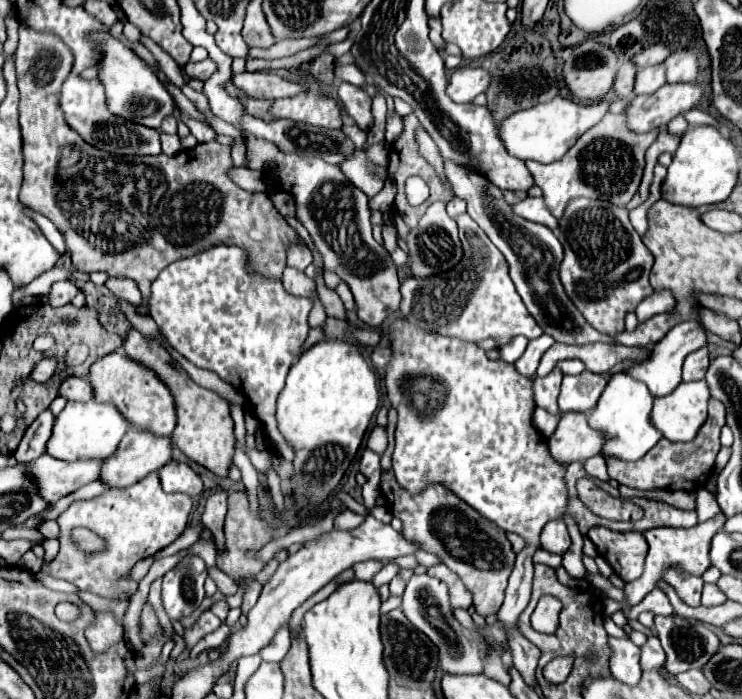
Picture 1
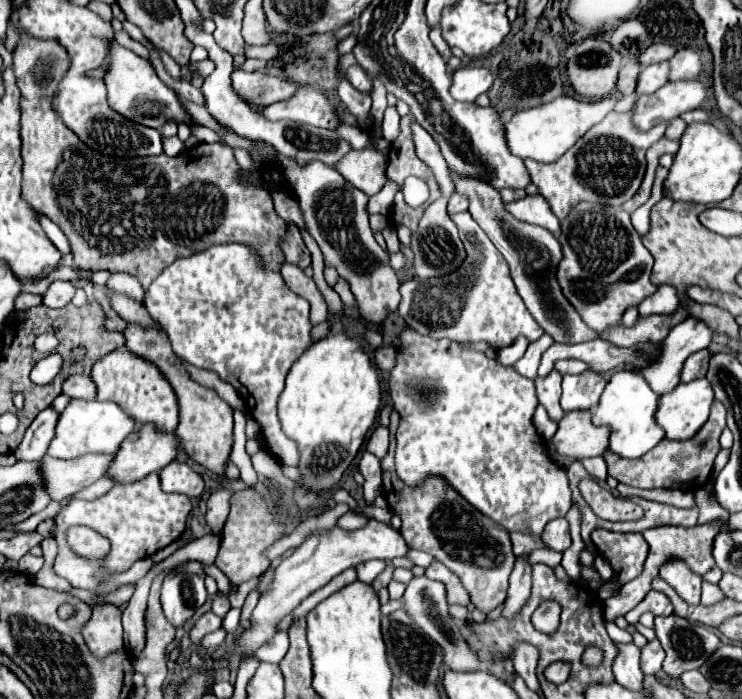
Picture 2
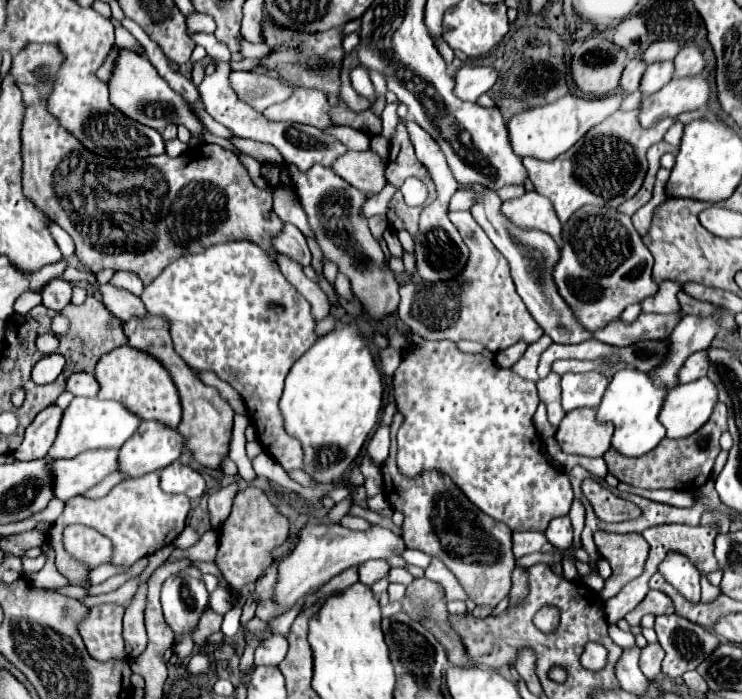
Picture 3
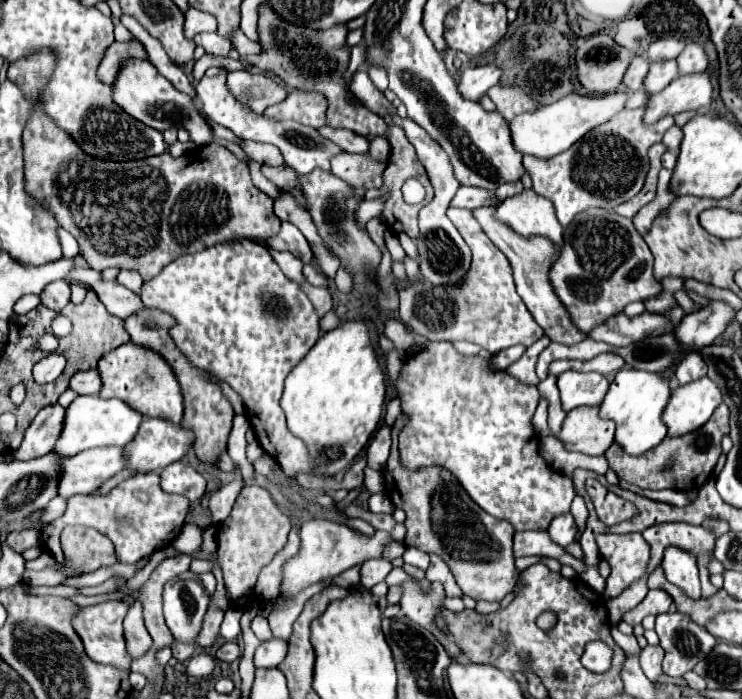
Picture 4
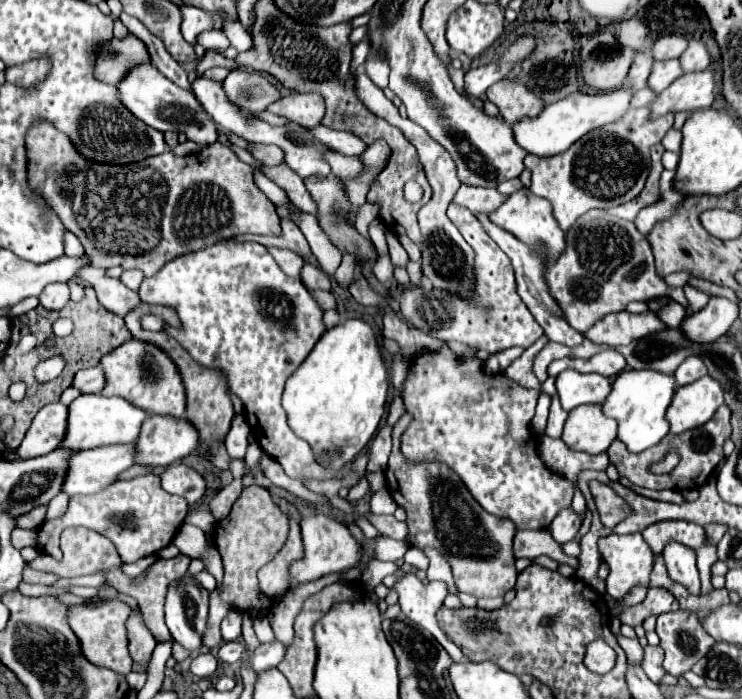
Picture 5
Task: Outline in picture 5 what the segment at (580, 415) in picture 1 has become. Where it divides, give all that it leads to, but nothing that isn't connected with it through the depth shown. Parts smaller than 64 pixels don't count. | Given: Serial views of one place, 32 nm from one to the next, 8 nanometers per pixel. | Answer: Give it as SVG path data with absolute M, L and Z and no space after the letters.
M584 404L574 408L564 424L562 440L572 450L600 454L616 438L618 422L602 412L602 404Z

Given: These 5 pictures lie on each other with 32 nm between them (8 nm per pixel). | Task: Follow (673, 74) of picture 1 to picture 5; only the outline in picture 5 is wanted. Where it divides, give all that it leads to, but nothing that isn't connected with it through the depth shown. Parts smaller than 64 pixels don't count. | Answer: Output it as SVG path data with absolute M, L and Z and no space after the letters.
M690 40L684 56L680 56L680 62L684 64L684 72L696 72L696 70L708 68L712 58L702 40Z

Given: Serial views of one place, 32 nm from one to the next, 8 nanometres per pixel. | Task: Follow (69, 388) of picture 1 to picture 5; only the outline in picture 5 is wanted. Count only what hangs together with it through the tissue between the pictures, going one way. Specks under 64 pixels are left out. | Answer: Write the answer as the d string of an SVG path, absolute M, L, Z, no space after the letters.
M102 366L80 370L76 374L76 380L72 382L72 386L76 386L82 394L102 392L102 388L104 388L104 370L102 370Z

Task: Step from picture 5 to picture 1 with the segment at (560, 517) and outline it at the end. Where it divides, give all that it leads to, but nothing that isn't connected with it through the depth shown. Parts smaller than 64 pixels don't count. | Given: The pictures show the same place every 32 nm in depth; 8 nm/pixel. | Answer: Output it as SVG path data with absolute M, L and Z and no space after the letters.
M552 520L544 526L544 532L540 534L540 546L548 552L556 552L556 554L564 554L570 548L570 536L568 536L568 528L566 522L560 520Z

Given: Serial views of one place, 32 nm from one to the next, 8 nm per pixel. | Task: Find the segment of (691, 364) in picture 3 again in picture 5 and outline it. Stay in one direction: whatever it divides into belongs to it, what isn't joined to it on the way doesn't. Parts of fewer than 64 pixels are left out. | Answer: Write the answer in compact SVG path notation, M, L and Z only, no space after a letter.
M690 356L686 358L680 368L674 372L676 376L676 384L678 386L686 386L686 384L692 384L696 380L700 380L702 376L706 376L708 370L706 370L706 364L698 358L698 356Z

